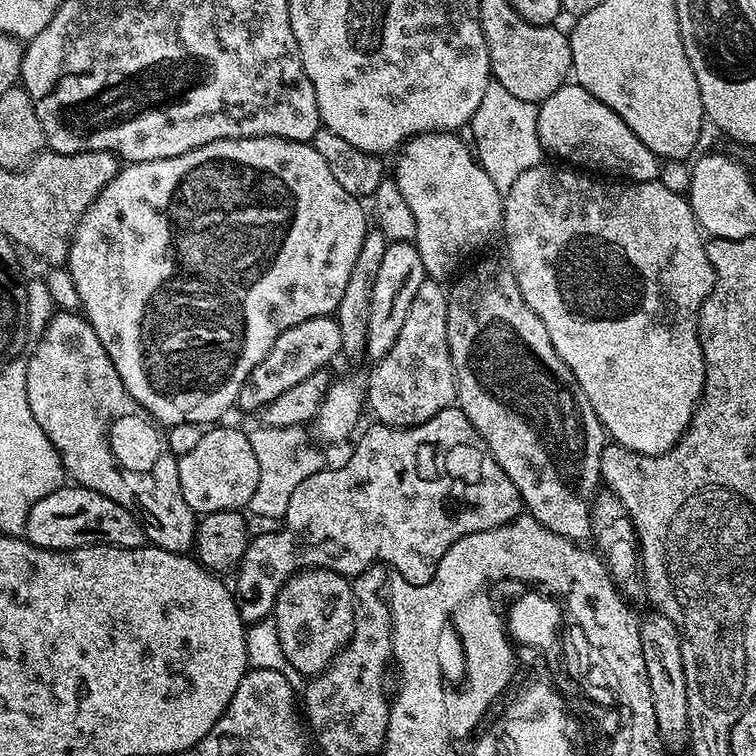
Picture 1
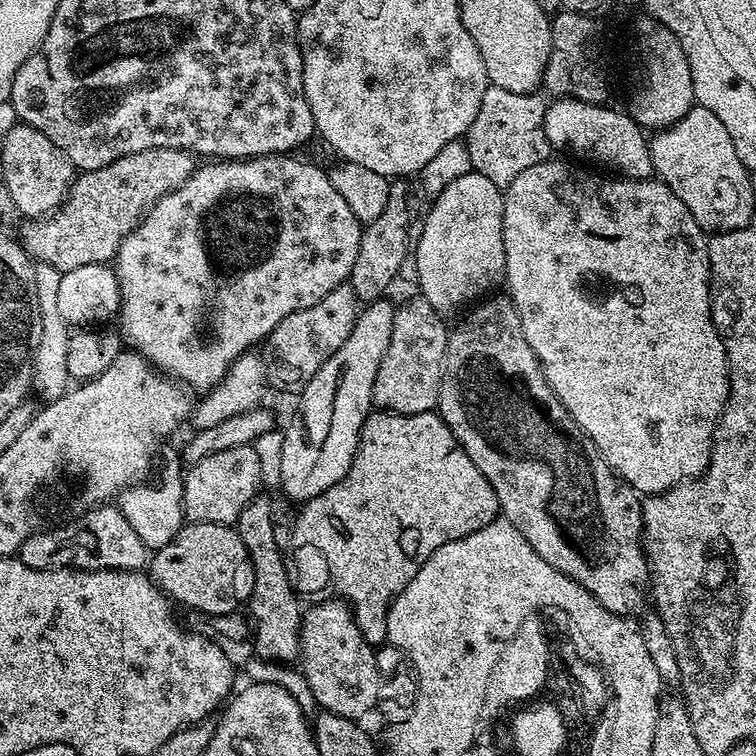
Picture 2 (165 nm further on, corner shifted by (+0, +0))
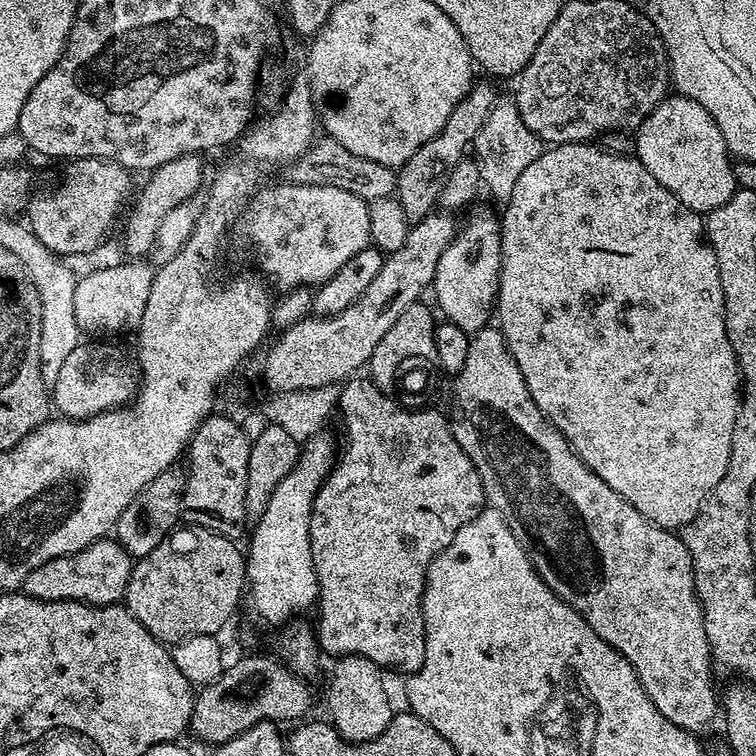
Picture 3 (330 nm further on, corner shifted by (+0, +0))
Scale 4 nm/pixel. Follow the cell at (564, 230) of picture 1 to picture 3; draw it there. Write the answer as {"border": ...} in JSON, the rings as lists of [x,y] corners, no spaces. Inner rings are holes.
{"border":[[[592,142],[553,144],[545,147],[540,156],[534,158],[534,162],[530,162],[530,166],[526,166],[526,170],[522,170],[522,174],[518,174],[518,182],[514,182],[514,190],[503,205],[504,216],[499,217],[500,237],[502,238],[502,266],[500,267],[500,285],[498,286],[494,312],[498,320],[500,316],[500,321],[498,321],[500,333],[503,334],[505,342],[508,344],[514,362],[518,362],[518,370],[522,370],[522,378],[526,382],[526,390],[530,390],[530,398],[534,398],[538,410],[542,410],[544,417],[568,439],[568,445],[576,451],[578,458],[582,458],[582,462],[586,462],[588,469],[594,474],[598,474],[598,478],[602,478],[602,482],[606,482],[606,486],[610,486],[610,490],[622,494],[622,498],[626,498],[626,502],[630,502],[630,506],[634,506],[634,510],[638,510],[638,514],[646,514],[646,518],[650,518],[650,522],[654,522],[660,528],[683,530],[696,517],[700,505],[712,493],[714,486],[718,486],[718,482],[722,482],[722,474],[726,474],[726,466],[730,462],[736,410],[740,406],[742,391],[740,369],[736,366],[736,355],[726,334],[722,278],[718,278],[718,262],[714,250],[708,244],[701,213],[692,212],[686,206],[682,206],[682,202],[678,202],[678,198],[674,198],[674,194],[670,194],[670,190],[666,190],[666,186],[662,186],[662,182],[658,182],[658,178],[654,178],[654,174],[650,174],[650,170],[646,170],[646,166],[642,166],[642,162],[636,159],[635,155],[609,152],[603,146],[595,148],[596,146]]]}

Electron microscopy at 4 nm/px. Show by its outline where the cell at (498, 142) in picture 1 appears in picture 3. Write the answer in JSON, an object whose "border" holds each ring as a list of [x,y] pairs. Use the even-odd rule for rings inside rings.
{"border":[[[501,99],[492,109],[482,126],[478,130],[474,141],[474,159],[480,171],[480,183],[499,202],[507,202],[514,190],[514,182],[518,182],[518,174],[534,162],[542,151],[542,141],[537,138],[522,122],[522,114],[518,114],[515,99]]]}

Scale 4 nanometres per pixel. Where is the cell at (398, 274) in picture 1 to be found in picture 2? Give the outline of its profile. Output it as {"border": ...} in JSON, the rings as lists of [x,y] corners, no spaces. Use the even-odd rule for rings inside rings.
{"border":[[[388,298],[365,303],[354,322],[354,330],[350,330],[350,338],[322,362],[322,370],[299,393],[300,413],[283,429],[279,483],[295,502],[314,498],[346,478],[356,457],[360,431],[374,408],[374,378],[378,378],[378,366],[386,358],[386,346],[390,346],[396,309],[397,305]]]}

